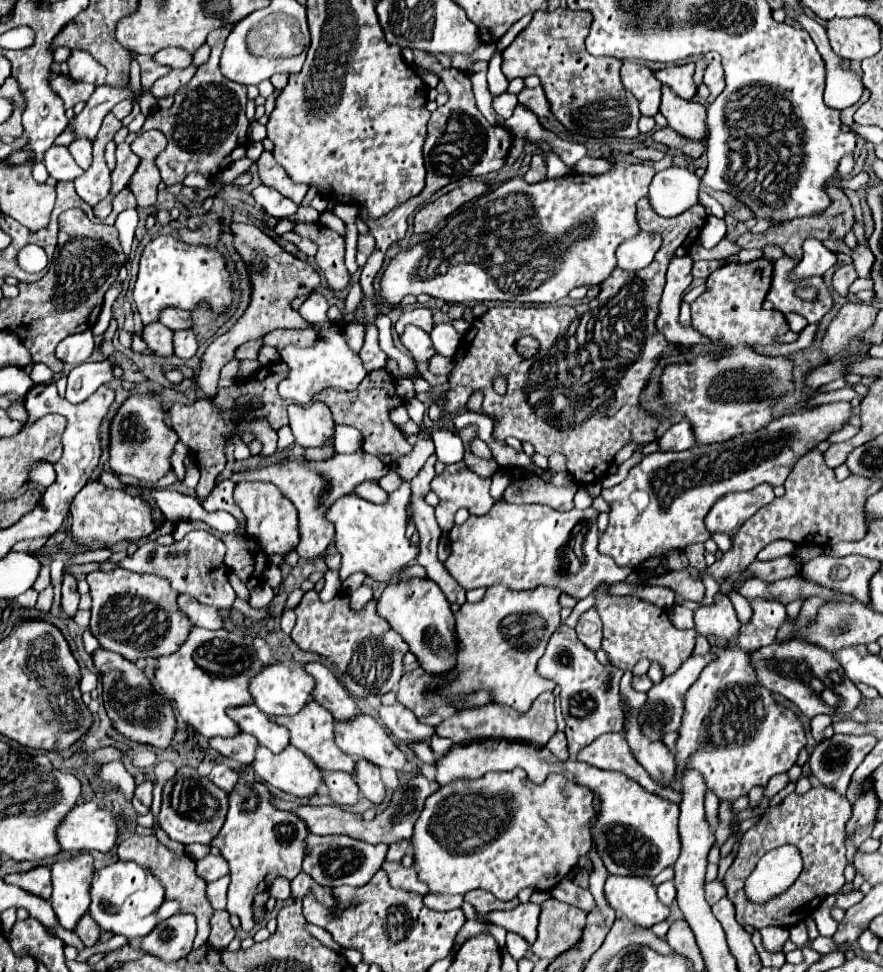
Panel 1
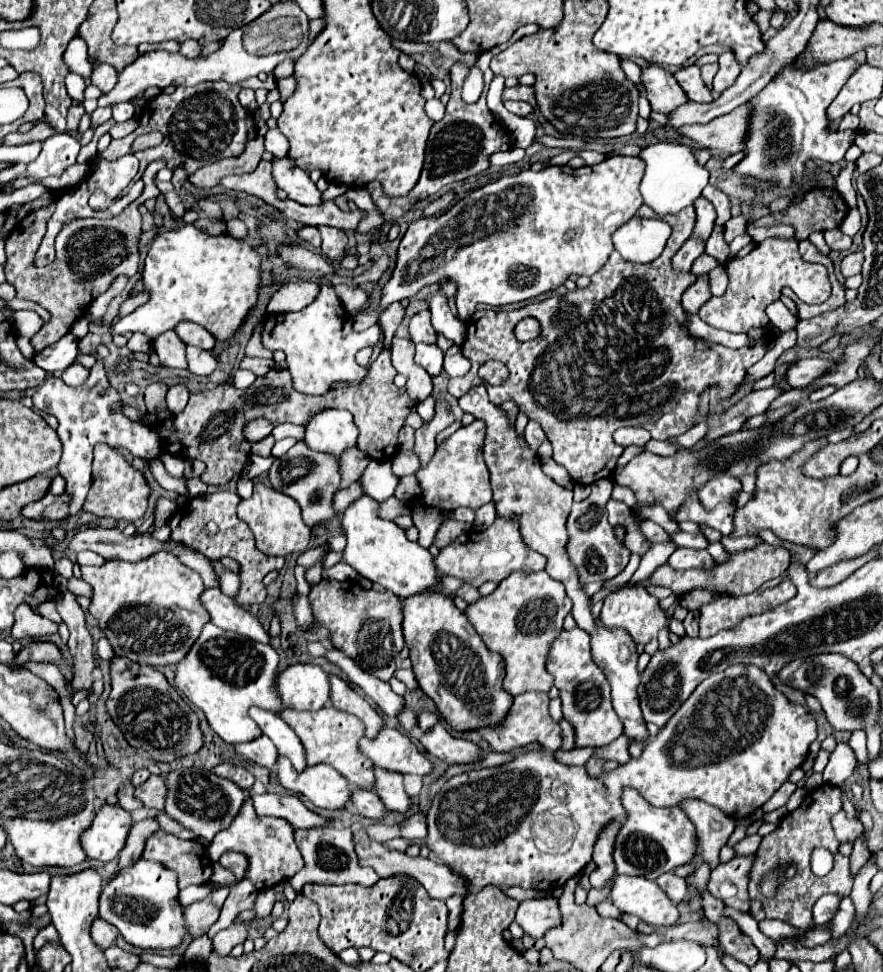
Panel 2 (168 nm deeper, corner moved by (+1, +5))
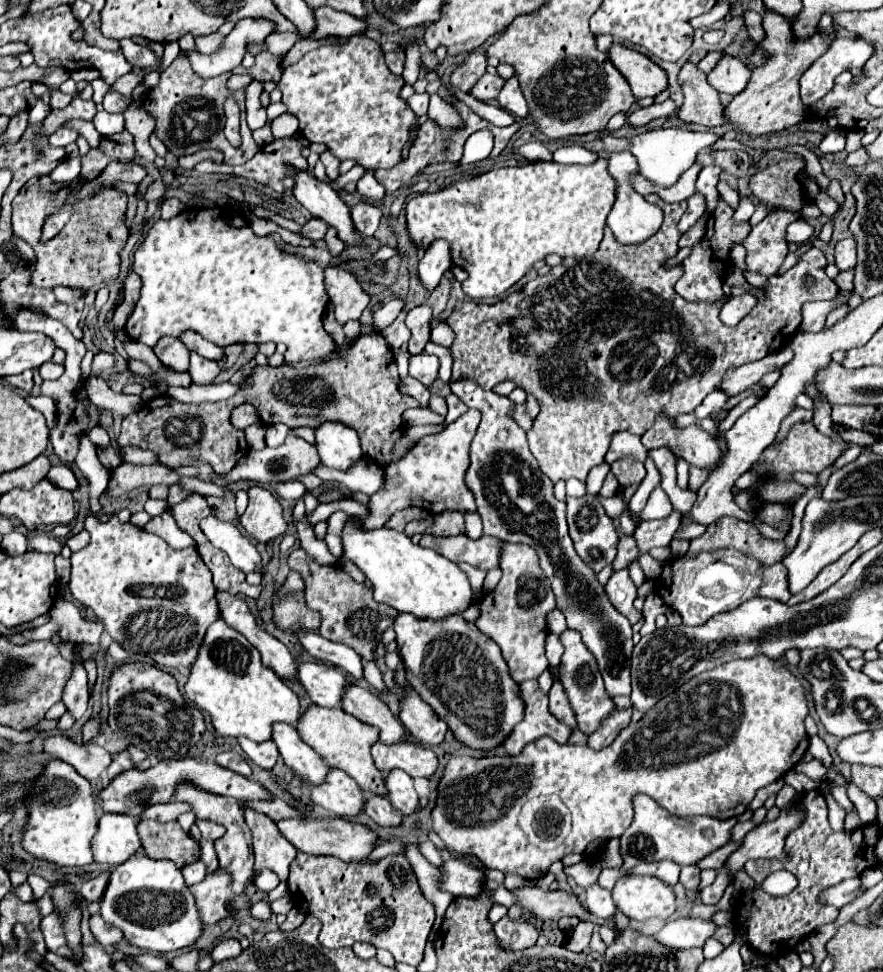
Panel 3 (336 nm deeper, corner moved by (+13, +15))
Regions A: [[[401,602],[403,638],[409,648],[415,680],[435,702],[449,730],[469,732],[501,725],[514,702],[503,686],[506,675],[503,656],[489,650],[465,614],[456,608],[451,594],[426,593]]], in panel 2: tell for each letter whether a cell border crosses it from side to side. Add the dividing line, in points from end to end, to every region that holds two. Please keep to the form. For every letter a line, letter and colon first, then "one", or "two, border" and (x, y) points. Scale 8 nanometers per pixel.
A: one

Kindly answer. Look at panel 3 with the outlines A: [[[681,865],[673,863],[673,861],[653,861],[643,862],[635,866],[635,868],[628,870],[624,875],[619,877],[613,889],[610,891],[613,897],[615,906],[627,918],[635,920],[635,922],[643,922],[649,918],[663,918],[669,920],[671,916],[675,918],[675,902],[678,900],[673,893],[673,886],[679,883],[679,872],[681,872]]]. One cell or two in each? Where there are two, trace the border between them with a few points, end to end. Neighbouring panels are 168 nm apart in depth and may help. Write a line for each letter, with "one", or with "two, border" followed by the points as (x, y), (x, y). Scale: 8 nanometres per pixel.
A: two, border (627, 872), (653, 875), (672, 886)

